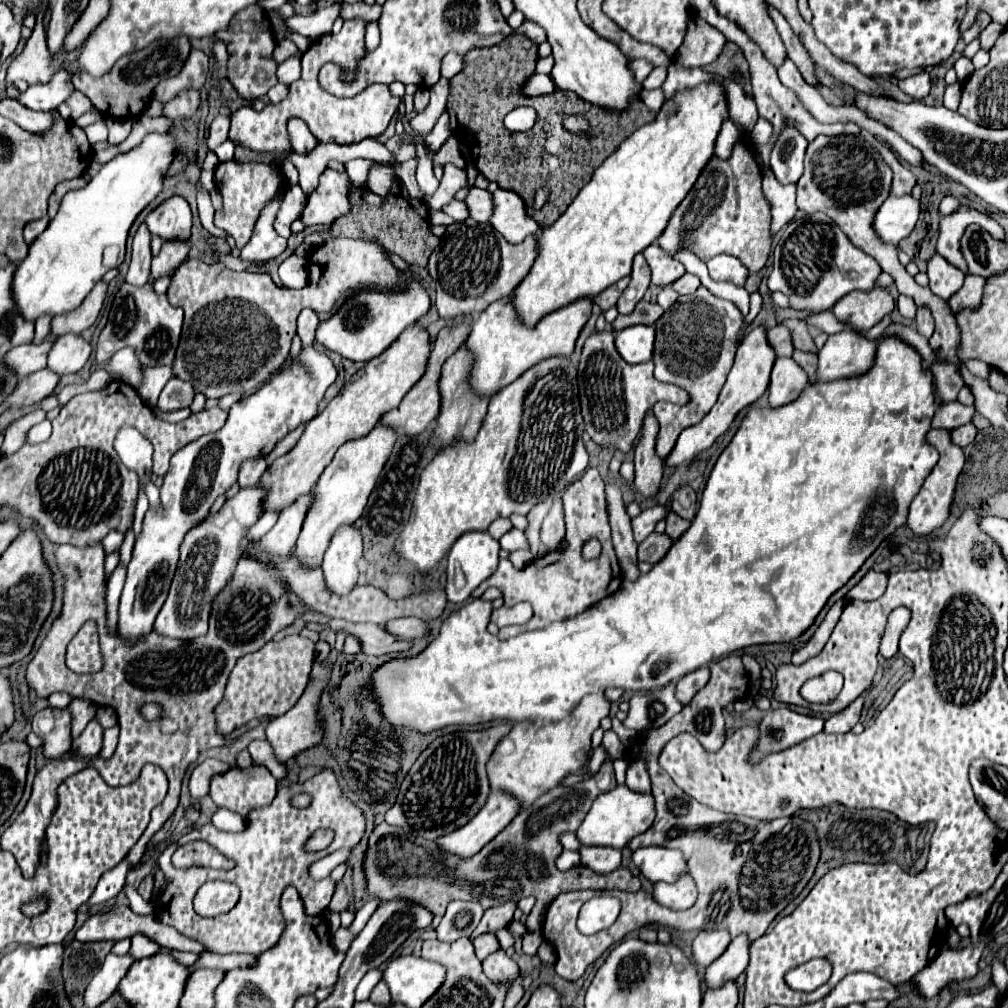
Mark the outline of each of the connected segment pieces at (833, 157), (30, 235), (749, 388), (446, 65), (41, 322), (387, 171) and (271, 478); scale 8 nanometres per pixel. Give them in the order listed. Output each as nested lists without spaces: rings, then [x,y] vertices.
[[[841,134],[833,138],[817,136],[813,142],[809,142],[805,152],[805,170],[801,180],[797,182],[797,208],[807,214],[823,212],[831,216],[831,220],[849,236],[849,240],[857,248],[873,256],[879,262],[881,270],[891,274],[899,294],[913,298],[917,306],[929,308],[935,318],[935,332],[929,338],[931,348],[935,348],[939,356],[955,358],[959,362],[959,358],[955,356],[955,348],[959,346],[959,328],[949,304],[945,300],[939,300],[937,296],[931,296],[929,288],[919,286],[907,274],[905,266],[899,262],[897,246],[883,242],[873,230],[873,218],[879,206],[889,198],[891,180],[893,180],[891,168],[883,162],[879,152],[859,136],[851,136],[851,134]]]
[[[43,216],[43,218],[33,220],[31,224],[27,224],[27,228],[25,228],[25,240],[27,240],[27,244],[31,244],[47,228],[47,224],[49,224],[49,216]]]
[[[761,324],[761,326],[753,328],[753,330],[743,338],[743,342],[741,342],[739,348],[737,348],[735,364],[733,364],[733,368],[731,368],[731,372],[729,372],[729,376],[727,376],[727,382],[725,382],[725,386],[723,386],[723,390],[721,390],[721,394],[719,394],[719,400],[715,402],[715,406],[711,408],[711,412],[709,412],[699,424],[695,424],[695,426],[691,426],[691,428],[687,428],[687,430],[681,432],[681,436],[679,436],[675,448],[673,448],[673,452],[671,452],[671,456],[665,460],[665,464],[671,466],[671,468],[677,468],[677,466],[683,464],[685,460],[693,460],[699,452],[707,450],[719,436],[723,436],[723,434],[727,432],[727,428],[731,426],[731,422],[735,420],[735,416],[737,416],[743,408],[747,408],[749,404],[757,402],[757,400],[763,396],[763,392],[765,392],[767,386],[769,386],[769,374],[771,374],[771,368],[773,368],[775,358],[777,358],[777,356],[775,356],[775,350],[771,348],[771,344],[769,344],[769,340],[767,340],[767,330],[765,330],[765,326]]]
[[[451,52],[451,54],[447,54],[447,56],[443,58],[441,74],[443,74],[443,76],[447,76],[447,78],[453,78],[459,70],[463,70],[463,66],[465,66],[465,56]]]
[[[49,314],[37,318],[37,324],[35,324],[35,340],[33,340],[33,342],[41,342],[41,340],[49,334],[49,330],[51,330],[51,320],[53,320],[53,316],[49,316]]]
[[[371,166],[369,168],[369,178],[367,178],[367,188],[375,192],[377,196],[387,196],[395,184],[395,170],[391,166]]]
[[[411,324],[383,354],[365,362],[365,366],[359,372],[355,372],[349,382],[345,382],[339,396],[333,398],[327,404],[327,408],[319,412],[311,422],[307,422],[307,428],[301,440],[295,444],[295,448],[289,454],[277,458],[261,476],[261,486],[267,490],[265,510],[281,512],[299,496],[313,490],[315,482],[329,466],[339,446],[343,446],[347,440],[367,436],[379,424],[383,414],[399,406],[399,402],[413,388],[419,376],[425,374],[429,354],[431,338],[427,328]]]

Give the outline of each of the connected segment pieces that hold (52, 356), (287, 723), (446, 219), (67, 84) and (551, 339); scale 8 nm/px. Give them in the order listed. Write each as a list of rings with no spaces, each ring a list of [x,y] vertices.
[[[63,334],[49,352],[49,364],[55,374],[65,376],[79,372],[91,356],[91,344],[77,334]]]
[[[327,660],[323,662],[315,662],[313,664],[313,672],[311,672],[311,678],[309,678],[309,684],[303,692],[303,696],[299,698],[299,702],[295,704],[295,708],[291,708],[287,714],[279,716],[279,718],[273,718],[267,728],[265,728],[265,736],[267,736],[267,742],[273,746],[275,754],[287,762],[289,756],[297,756],[301,750],[309,750],[313,746],[317,746],[321,740],[323,740],[323,728],[321,728],[321,718],[317,714],[319,710],[319,700],[321,700],[321,694],[323,690],[327,688],[331,680],[331,666],[327,664]]]
[[[442,210],[430,212],[429,221],[431,225],[444,225],[446,227],[455,223],[454,219],[444,213]]]
[[[61,68],[49,84],[29,86],[17,98],[17,102],[21,102],[25,108],[35,110],[35,112],[51,112],[63,100],[67,100],[67,96],[71,96],[71,92],[73,92],[71,76],[69,76],[69,72],[65,68]]]
[[[511,296],[487,306],[487,310],[473,322],[471,334],[465,342],[465,348],[475,352],[475,364],[469,380],[473,390],[481,396],[493,396],[509,382],[517,380],[527,368],[537,364],[537,360],[545,360],[549,356],[571,356],[575,342],[591,316],[591,306],[593,298],[579,298],[567,304],[567,308],[559,308],[543,316],[533,328],[519,320],[519,314],[511,304]]]

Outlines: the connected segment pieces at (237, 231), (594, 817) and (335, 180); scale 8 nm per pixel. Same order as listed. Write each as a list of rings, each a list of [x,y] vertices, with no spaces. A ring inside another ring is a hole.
[[[231,160],[223,162],[215,168],[215,184],[219,188],[219,194],[223,198],[221,210],[215,210],[215,226],[225,230],[237,244],[237,248],[243,248],[251,236],[255,222],[261,214],[261,210],[285,190],[285,180],[279,170],[279,162],[261,162],[261,160]]]
[[[617,786],[611,792],[601,794],[589,814],[585,816],[583,824],[577,830],[577,838],[583,846],[611,846],[611,848],[623,848],[631,838],[651,828],[655,820],[655,800],[651,794],[631,792],[627,786]]]
[[[325,170],[321,174],[319,188],[307,198],[301,220],[307,226],[333,224],[335,218],[341,218],[351,208],[349,190],[351,190],[351,184],[345,172]]]

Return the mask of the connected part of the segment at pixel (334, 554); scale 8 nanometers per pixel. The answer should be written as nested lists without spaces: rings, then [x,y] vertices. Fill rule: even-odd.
[[[341,526],[333,534],[323,558],[327,586],[343,596],[357,582],[357,560],[361,556],[361,532],[357,526]]]

